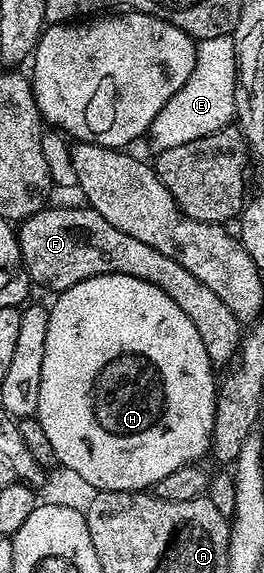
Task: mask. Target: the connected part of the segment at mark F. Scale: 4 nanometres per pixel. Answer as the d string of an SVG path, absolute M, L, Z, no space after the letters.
M81 206L46 208L30 218L20 219L16 227L19 252L30 283L34 287L60 292L100 274L122 274L147 280L147 284L155 284L155 288L167 292L167 296L187 312L214 367L228 367L236 358L243 337L243 324L235 312L231 312L231 308L227 308L227 304L223 304L223 300L219 300L203 280L191 276L183 264L175 264L171 256L163 256L163 252L151 248L151 244L142 244L135 240L135 236L119 232L119 228L115 228L115 224L107 224L99 212Z

